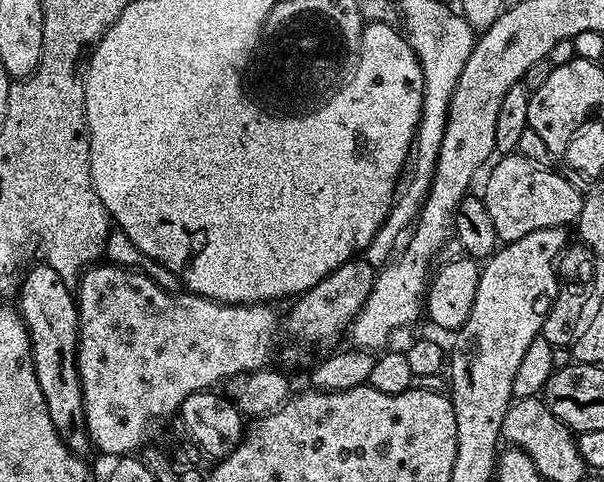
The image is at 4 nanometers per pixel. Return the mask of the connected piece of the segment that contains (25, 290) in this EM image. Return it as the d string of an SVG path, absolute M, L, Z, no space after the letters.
M39 264L26 274L22 287L18 290L18 303L16 309L22 316L22 323L30 337L32 360L36 368L36 380L40 384L40 392L44 392L44 404L48 404L48 416L52 416L52 424L61 436L62 442L73 454L86 456L91 453L92 443L90 434L86 430L86 417L84 416L84 396L78 375L78 303L71 287L56 276L51 266Z

